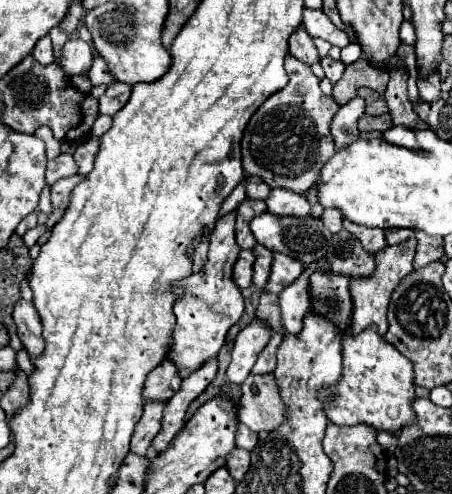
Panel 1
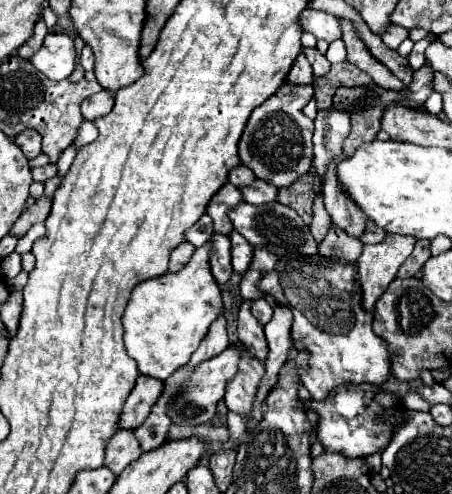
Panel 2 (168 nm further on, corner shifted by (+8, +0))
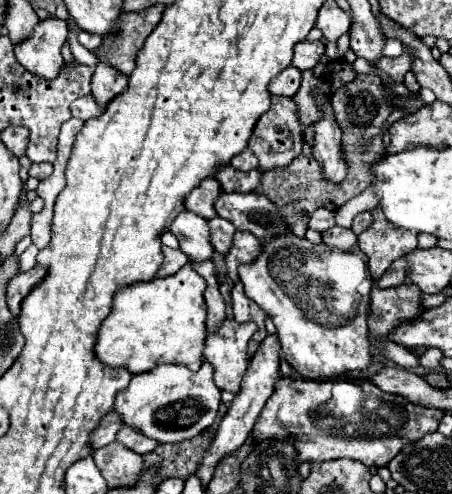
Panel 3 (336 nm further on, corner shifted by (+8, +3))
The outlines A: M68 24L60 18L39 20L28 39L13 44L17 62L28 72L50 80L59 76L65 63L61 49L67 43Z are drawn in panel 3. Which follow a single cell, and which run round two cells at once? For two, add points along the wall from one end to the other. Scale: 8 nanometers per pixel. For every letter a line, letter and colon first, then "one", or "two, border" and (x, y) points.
A: one

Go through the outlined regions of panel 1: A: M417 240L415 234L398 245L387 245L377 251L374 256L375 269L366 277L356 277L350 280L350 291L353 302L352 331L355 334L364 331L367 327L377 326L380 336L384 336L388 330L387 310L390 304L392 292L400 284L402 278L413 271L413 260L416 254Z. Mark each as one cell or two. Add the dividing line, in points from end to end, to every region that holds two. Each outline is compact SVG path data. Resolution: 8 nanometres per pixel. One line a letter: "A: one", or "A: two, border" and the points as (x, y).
A: one

